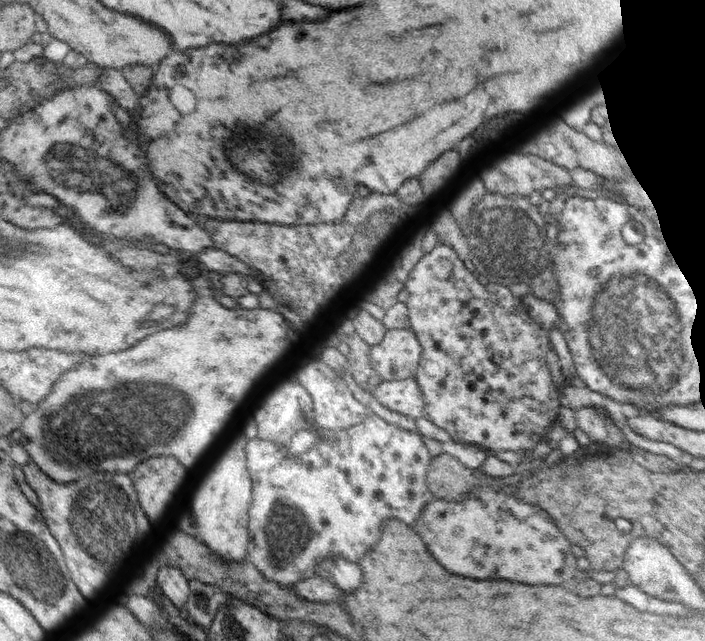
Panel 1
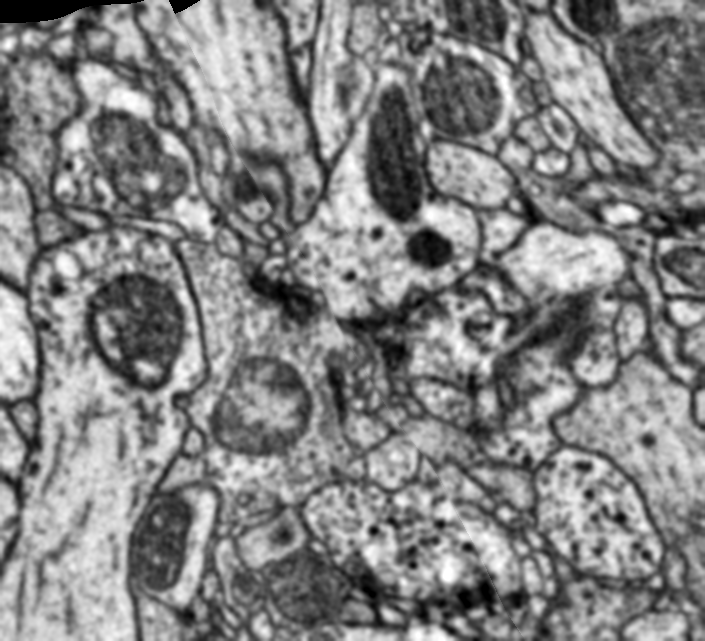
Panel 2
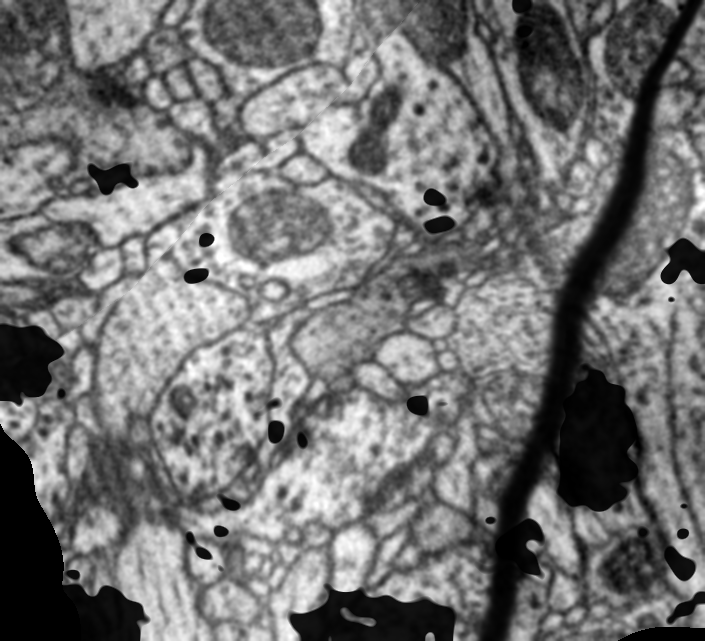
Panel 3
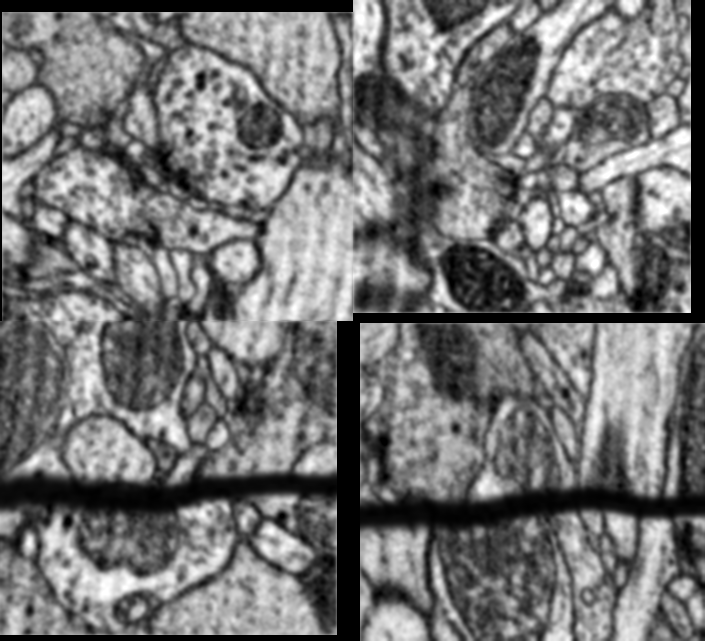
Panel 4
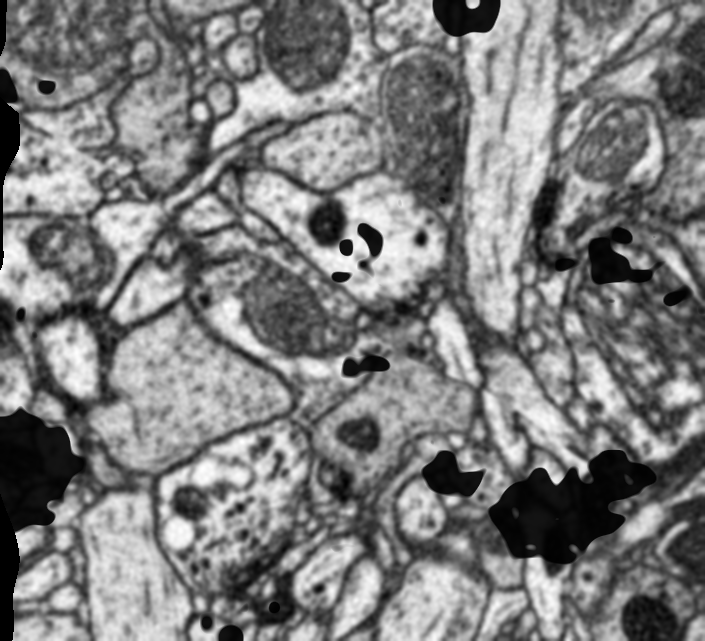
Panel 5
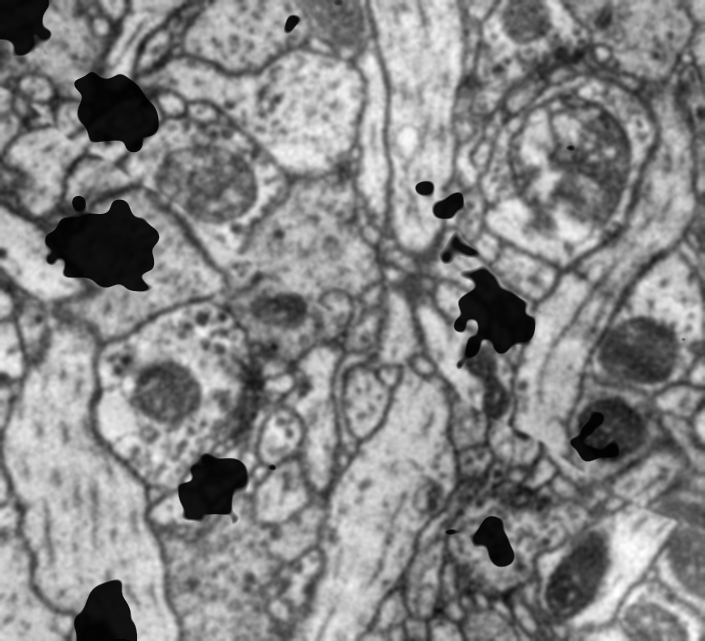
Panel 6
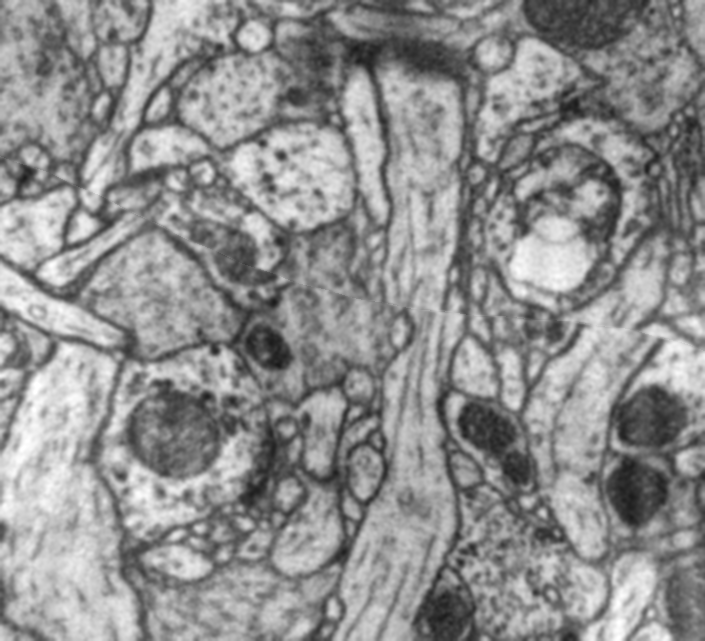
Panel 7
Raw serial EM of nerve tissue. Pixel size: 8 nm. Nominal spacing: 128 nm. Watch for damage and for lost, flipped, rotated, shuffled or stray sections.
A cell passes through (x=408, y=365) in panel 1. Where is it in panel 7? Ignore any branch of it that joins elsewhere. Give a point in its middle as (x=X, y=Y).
(x=367, y=464)

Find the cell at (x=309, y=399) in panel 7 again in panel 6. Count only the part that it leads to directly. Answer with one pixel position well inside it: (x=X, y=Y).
(x=312, y=399)

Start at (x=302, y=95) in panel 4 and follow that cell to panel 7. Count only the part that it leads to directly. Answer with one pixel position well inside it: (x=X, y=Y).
(x=154, y=290)

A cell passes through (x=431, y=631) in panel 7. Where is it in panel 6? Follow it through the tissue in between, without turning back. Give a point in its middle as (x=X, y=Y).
(x=423, y=591)

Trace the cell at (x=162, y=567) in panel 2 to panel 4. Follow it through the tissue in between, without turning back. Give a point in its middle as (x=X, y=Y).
(x=28, y=380)

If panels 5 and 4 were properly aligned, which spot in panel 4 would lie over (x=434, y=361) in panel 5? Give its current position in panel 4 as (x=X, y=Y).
(x=693, y=636)

